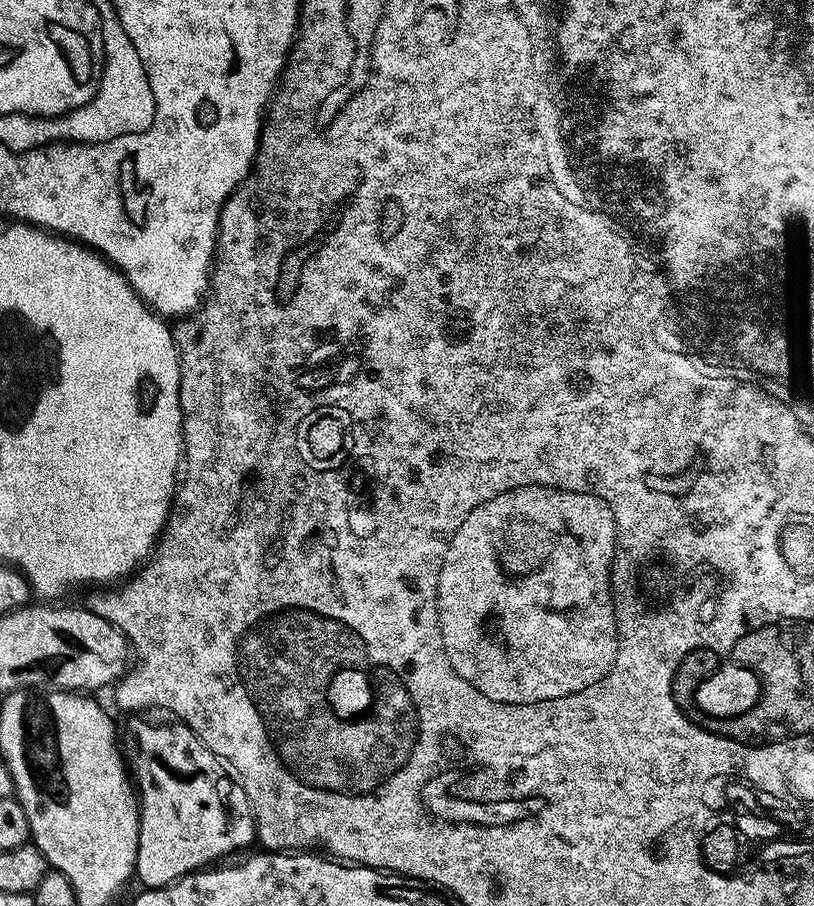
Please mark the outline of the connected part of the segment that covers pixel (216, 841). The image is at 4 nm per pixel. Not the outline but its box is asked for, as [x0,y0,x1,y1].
[122,718,256,889]

